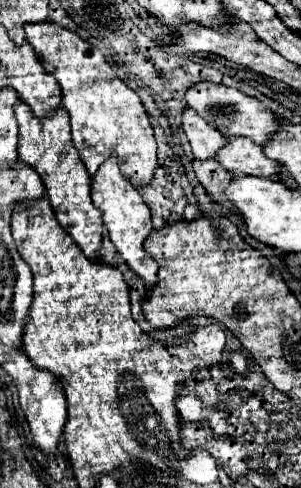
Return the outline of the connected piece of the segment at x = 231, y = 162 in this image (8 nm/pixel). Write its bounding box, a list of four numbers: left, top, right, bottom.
[217,138,279,176]

